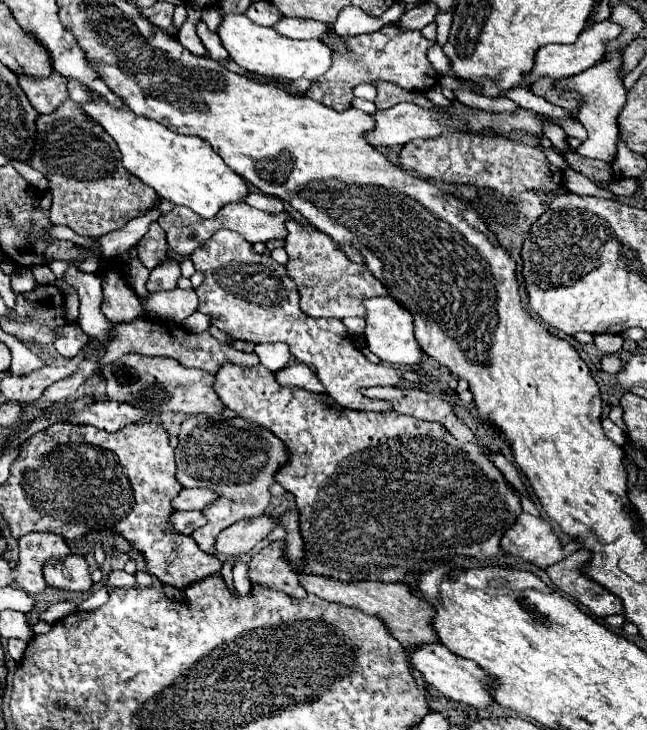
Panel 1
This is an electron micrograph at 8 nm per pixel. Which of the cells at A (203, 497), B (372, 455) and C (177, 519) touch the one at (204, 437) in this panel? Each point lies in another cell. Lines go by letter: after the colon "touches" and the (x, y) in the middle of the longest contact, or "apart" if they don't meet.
A: touches (208, 489)
B: touches (274, 435)
C: touches (203, 525)

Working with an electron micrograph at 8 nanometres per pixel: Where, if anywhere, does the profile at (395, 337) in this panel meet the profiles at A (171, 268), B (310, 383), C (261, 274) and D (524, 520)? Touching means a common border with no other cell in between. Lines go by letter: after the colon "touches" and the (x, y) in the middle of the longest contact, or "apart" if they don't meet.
A: apart
B: apart
C: touches (389, 364)
D: apart

